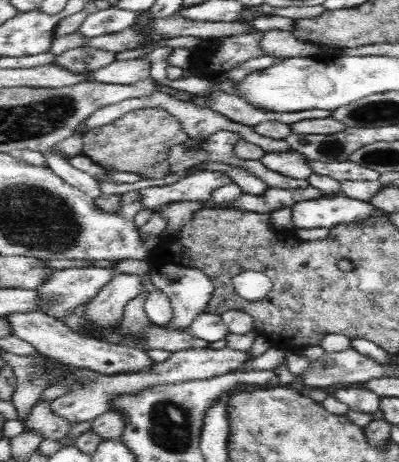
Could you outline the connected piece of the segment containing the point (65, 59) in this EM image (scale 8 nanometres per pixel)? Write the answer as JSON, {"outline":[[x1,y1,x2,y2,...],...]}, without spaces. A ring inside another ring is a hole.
{"outline":[[97,48,68,49,55,57,55,66,63,67,75,73,97,71,115,61,115,52]]}

